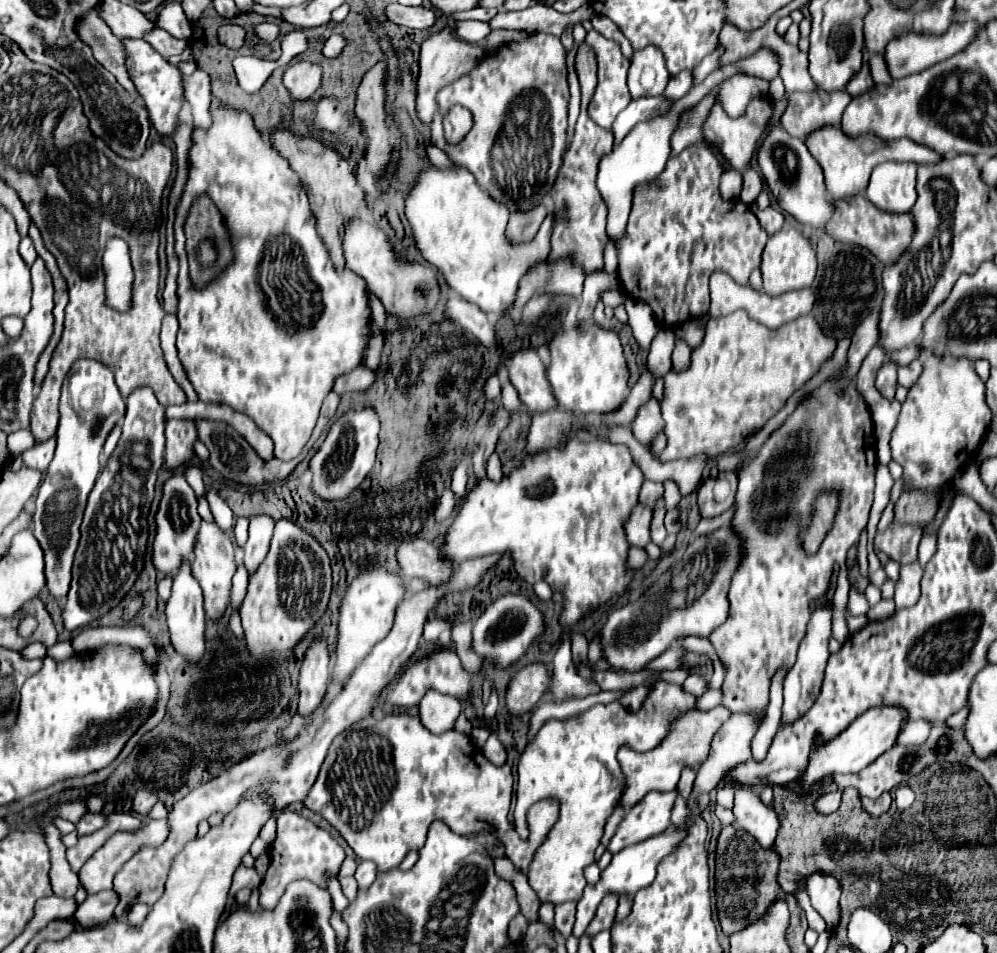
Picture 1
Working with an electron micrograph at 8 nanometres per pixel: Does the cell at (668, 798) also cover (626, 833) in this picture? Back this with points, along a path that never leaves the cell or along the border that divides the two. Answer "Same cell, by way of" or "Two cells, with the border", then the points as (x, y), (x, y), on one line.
Same cell, by way of (645, 812), (641, 825)

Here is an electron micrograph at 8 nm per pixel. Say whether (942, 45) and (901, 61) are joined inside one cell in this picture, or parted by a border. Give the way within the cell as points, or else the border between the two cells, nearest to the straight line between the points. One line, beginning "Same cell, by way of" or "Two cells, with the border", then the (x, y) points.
Same cell, by way of (902, 56)

